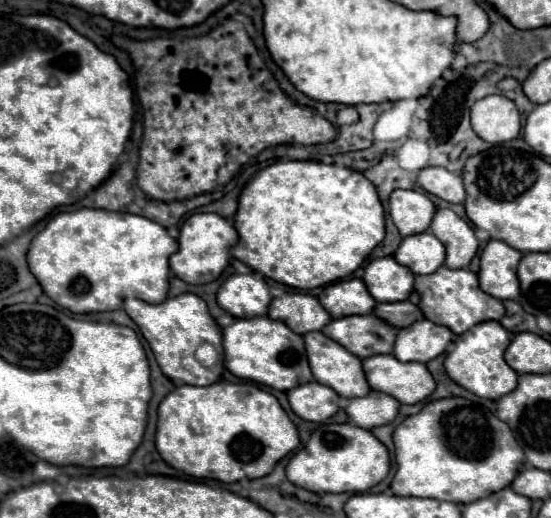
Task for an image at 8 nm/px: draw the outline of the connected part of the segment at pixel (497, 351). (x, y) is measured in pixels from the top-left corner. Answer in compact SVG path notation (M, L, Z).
M483 322L475 324L475 328L469 328L467 332L459 334L453 342L453 348L447 352L445 358L445 370L453 382L457 382L461 388L473 392L475 396L497 400L511 392L517 384L517 372L507 366L503 352L507 350L511 342L509 332L499 322Z

